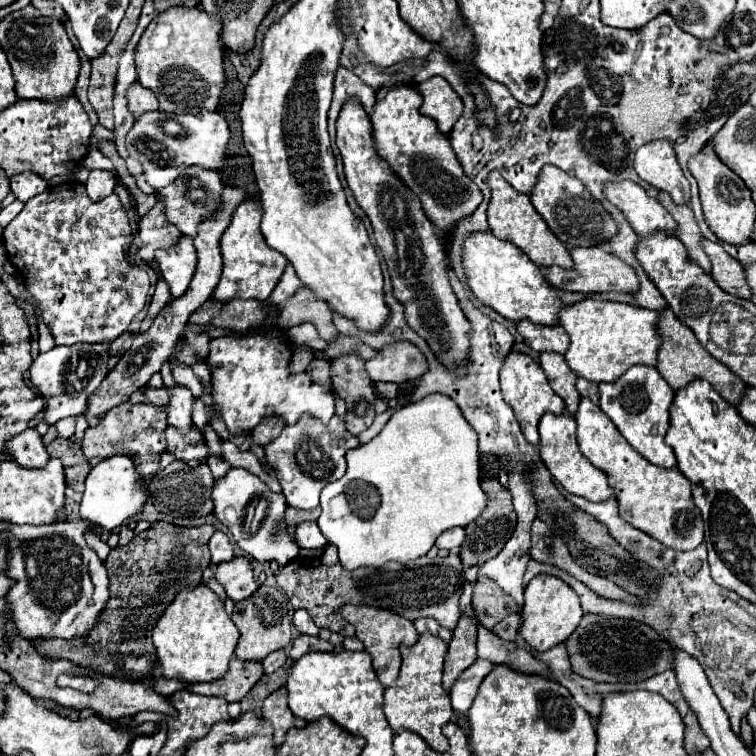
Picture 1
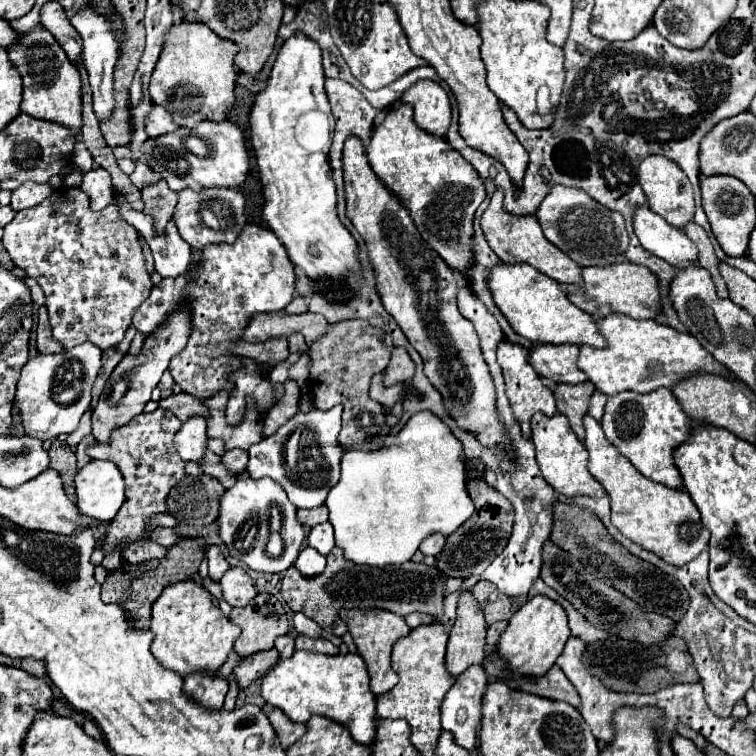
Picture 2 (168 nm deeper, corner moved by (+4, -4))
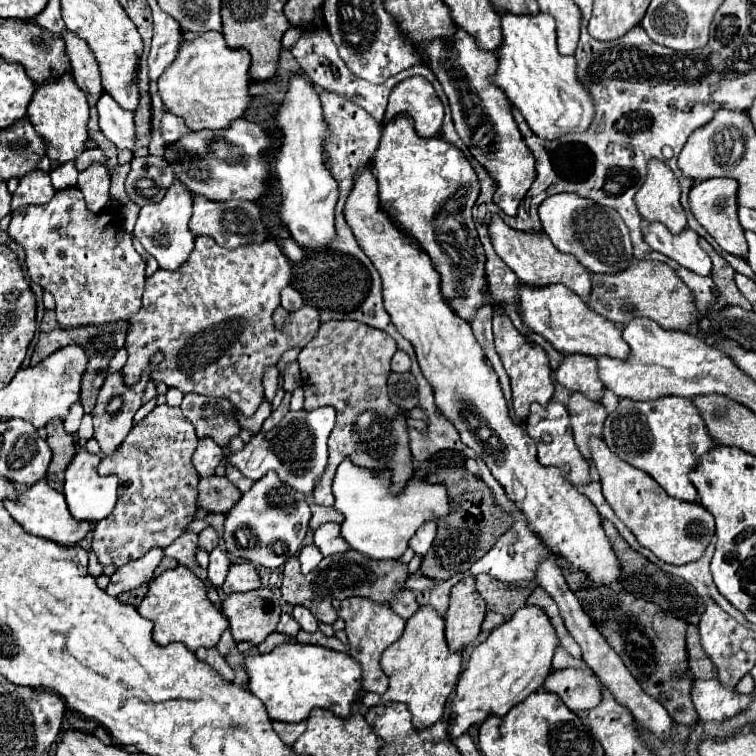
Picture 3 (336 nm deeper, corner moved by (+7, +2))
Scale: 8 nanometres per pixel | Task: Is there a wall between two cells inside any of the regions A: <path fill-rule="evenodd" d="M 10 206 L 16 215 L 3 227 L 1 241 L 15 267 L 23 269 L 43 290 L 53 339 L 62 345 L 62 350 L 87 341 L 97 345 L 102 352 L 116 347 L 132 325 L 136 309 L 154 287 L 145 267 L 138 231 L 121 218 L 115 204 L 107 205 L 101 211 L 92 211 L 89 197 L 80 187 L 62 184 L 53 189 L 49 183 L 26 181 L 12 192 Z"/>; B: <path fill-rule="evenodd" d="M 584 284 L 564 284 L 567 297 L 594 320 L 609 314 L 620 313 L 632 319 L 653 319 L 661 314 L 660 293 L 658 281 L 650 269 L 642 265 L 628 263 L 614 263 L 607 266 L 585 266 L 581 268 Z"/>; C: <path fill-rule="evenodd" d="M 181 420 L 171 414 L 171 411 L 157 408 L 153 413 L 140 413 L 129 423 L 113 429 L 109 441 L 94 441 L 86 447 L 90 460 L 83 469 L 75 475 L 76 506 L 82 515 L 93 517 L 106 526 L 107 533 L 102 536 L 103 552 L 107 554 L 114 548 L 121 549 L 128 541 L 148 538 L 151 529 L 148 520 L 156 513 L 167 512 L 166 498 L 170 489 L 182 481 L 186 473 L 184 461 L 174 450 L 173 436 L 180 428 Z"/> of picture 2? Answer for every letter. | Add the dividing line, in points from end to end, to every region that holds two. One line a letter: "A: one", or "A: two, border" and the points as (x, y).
A: two, border (54, 189), (41, 202), (16, 212)
B: one
C: two, border (90, 460), (110, 460), (119, 469), (124, 479), (123, 501), (112, 521), (106, 526)

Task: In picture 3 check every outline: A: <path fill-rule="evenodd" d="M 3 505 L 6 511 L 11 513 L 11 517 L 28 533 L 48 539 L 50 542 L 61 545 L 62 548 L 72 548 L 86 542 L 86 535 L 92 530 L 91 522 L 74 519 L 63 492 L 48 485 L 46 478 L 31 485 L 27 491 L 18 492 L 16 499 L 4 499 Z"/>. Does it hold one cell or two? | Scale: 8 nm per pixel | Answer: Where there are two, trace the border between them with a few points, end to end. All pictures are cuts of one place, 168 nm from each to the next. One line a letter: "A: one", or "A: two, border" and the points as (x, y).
A: one

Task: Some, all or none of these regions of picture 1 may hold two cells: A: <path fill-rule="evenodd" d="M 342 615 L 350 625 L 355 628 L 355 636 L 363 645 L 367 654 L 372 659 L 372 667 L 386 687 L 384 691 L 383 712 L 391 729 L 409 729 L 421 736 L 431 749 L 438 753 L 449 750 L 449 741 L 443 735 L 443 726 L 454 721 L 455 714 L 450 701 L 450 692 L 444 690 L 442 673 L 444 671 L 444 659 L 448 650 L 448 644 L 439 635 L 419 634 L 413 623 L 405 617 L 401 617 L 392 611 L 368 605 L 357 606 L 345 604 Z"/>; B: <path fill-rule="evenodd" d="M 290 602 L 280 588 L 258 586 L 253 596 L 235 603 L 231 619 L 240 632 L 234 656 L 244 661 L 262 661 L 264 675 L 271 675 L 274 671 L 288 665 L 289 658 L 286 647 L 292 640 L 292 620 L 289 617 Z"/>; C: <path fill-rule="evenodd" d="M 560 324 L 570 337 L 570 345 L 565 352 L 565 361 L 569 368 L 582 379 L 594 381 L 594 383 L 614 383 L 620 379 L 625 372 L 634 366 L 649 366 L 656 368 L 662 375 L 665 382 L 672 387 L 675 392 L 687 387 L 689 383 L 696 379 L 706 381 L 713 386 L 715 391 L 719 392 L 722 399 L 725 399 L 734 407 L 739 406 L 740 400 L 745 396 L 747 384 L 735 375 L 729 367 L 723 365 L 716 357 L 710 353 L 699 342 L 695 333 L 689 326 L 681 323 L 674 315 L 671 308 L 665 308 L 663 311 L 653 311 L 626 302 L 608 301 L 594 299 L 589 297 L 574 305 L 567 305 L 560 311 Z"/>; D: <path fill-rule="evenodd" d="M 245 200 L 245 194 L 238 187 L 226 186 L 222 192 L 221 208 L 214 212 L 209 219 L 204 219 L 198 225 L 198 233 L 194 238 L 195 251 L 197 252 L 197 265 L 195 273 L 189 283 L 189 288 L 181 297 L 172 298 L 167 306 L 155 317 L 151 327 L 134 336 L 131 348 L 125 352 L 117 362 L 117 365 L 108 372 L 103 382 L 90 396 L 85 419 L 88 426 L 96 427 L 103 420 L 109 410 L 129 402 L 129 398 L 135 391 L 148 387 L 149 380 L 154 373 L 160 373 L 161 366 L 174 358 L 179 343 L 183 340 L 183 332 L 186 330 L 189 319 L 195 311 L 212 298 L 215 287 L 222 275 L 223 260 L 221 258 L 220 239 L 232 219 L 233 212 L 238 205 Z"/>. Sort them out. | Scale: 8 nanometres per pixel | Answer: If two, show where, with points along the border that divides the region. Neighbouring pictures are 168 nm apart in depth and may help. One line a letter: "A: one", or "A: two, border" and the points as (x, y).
A: two, border (419, 634), (414, 643), (402, 643), (399, 646), (400, 668), (394, 683), (386, 687)
B: two, border (285, 648), (272, 650), (262, 660)
C: two, border (660, 312), (658, 331), (661, 337), (661, 344), (657, 354), (656, 367)
D: one

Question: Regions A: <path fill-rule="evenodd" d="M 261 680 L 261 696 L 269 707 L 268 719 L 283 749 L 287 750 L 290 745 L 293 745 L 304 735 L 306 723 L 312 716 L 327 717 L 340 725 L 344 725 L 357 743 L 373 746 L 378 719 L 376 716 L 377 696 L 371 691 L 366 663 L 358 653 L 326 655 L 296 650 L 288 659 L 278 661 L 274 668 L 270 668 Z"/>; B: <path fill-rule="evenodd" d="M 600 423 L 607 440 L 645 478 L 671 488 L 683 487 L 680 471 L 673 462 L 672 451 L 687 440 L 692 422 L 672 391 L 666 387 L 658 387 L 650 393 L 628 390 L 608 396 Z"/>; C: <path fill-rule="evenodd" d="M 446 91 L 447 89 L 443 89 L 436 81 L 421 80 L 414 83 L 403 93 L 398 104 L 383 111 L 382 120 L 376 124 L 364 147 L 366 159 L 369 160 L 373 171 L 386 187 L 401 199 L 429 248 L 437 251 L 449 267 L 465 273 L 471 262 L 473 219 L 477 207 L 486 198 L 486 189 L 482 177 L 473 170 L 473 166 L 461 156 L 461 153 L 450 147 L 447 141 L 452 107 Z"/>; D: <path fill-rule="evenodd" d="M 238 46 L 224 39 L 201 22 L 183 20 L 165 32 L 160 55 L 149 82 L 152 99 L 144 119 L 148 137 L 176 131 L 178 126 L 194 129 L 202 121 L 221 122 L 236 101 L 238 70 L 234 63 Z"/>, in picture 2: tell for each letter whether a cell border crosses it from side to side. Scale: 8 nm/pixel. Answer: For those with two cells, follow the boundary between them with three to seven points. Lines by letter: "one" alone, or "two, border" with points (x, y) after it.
A: two, border (269, 707), (276, 706), (292, 720), (305, 724)
B: one
C: two, border (400, 102), (408, 103), (412, 107), (413, 120), (419, 126), (445, 138)
D: two, border (152, 104), (160, 104), (178, 125)

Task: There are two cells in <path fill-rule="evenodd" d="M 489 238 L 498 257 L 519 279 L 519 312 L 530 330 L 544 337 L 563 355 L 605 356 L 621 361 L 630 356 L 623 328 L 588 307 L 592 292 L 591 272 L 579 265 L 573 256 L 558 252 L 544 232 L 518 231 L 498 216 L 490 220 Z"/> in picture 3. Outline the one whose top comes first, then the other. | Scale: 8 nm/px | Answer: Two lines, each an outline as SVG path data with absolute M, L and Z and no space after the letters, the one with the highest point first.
M494 216L489 223L489 238L498 257L515 273L520 284L528 287L562 284L574 290L585 302L589 301L592 292L591 272L579 265L573 256L558 252L544 232L518 231L509 227L502 218Z
M520 284L519 312L523 323L552 344L560 354L586 355L594 358L613 357L624 361L630 356L631 349L623 336L623 328L588 307L587 302L574 290L562 284L547 287L528 287Z

